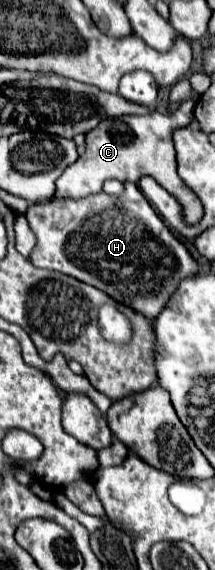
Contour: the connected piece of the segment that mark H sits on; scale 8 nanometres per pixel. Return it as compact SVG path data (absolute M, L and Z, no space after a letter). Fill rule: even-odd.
M126 183L120 197L100 191L82 199L66 197L36 203L28 209L28 223L38 239L32 251L34 267L76 277L152 321L166 307L178 283L198 273L188 249L164 225L134 183Z

